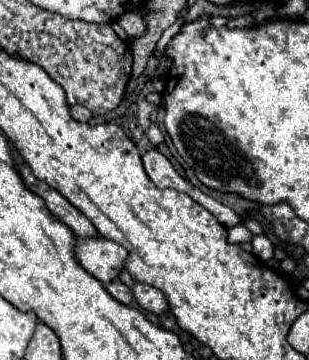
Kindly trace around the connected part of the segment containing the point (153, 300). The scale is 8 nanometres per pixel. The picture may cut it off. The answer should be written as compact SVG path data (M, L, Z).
M136 283L132 291L134 291L134 297L136 297L138 305L140 305L142 309L146 309L146 311L152 311L152 313L156 313L156 315L162 315L164 311L170 309L166 295L164 295L160 289L152 287L152 285Z

